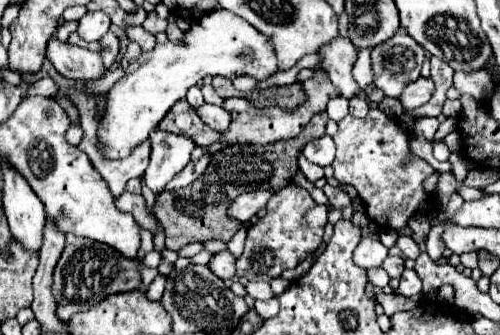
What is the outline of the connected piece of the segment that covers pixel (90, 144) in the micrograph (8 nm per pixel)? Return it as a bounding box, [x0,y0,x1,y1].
[71,89,149,197]

